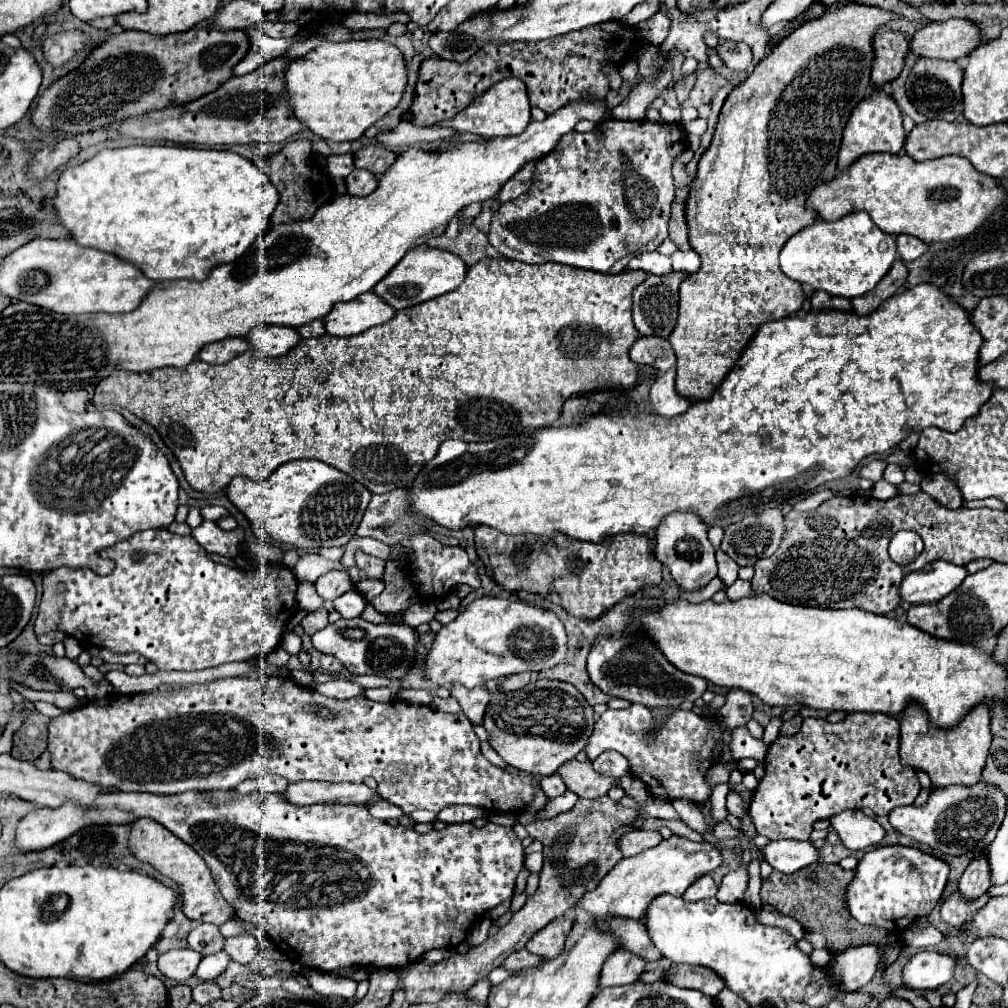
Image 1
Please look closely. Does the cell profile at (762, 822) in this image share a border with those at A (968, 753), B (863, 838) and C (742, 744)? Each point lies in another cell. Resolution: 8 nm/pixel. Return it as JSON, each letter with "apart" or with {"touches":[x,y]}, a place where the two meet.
{"A":{"touches":[898,747]},"B":{"touches":[843,811]},"C":{"touches":[765,754]}}

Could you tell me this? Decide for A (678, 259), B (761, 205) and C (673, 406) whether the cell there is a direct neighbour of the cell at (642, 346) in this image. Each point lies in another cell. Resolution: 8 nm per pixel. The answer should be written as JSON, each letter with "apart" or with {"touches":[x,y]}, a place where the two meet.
{"A":"apart","B":{"touches":[673,350]},"C":{"touches":[667,370]}}

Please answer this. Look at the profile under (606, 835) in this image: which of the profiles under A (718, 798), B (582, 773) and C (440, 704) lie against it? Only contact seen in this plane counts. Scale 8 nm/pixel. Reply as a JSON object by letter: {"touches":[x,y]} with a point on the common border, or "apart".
{"A":"apart","B":{"touches":[592,798]},"C":"apart"}

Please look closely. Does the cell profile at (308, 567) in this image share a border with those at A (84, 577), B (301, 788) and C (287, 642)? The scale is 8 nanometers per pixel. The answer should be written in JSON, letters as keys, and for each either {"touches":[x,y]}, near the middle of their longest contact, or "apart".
{"A":{"touches":[294,575]},"B":"apart","C":"apart"}

